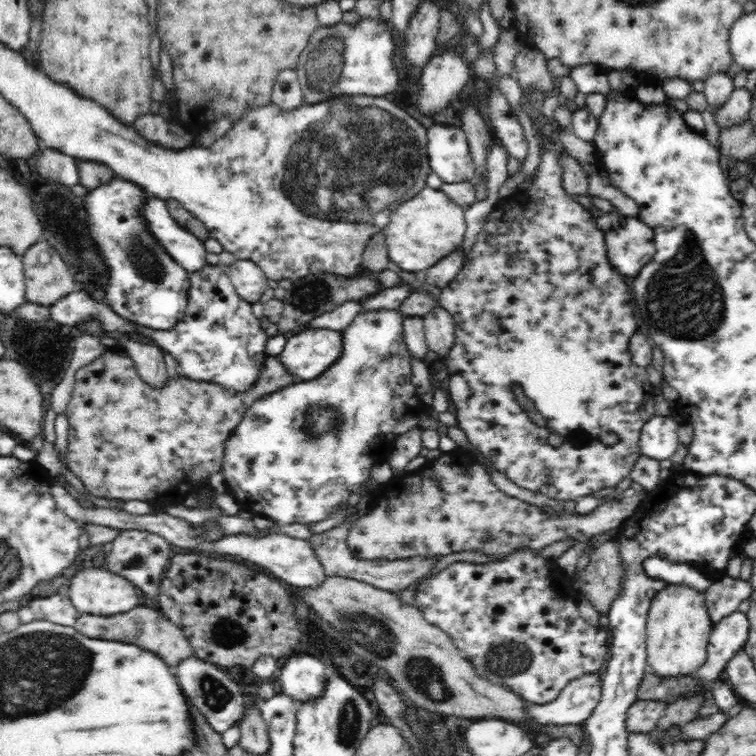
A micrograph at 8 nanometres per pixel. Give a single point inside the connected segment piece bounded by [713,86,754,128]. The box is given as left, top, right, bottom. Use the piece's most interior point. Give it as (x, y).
(739, 105)

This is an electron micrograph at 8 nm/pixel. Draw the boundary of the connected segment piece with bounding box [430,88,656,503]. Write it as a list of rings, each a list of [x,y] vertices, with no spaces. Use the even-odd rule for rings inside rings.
[[[528,88],[528,106],[524,112],[529,116],[532,128],[535,130],[535,136],[538,139],[540,161],[535,173],[532,174],[532,178],[529,180],[530,185],[528,188],[524,188],[524,190],[522,189],[516,194],[506,197],[502,202],[494,204],[488,220],[486,220],[488,224],[476,234],[476,243],[472,251],[465,256],[464,266],[444,288],[438,291],[439,306],[445,308],[452,315],[456,323],[456,330],[454,346],[450,348],[448,354],[440,359],[434,359],[431,356],[430,362],[435,370],[436,382],[445,388],[450,404],[456,406],[456,424],[465,432],[473,449],[481,453],[484,459],[487,459],[497,471],[506,475],[506,478],[516,486],[530,492],[542,493],[548,498],[562,503],[563,501],[577,500],[580,497],[592,495],[603,488],[615,488],[624,478],[630,476],[634,464],[642,456],[640,453],[642,427],[650,417],[655,415],[653,395],[656,388],[648,381],[646,368],[638,366],[632,360],[629,342],[638,330],[636,318],[634,318],[634,308],[630,304],[632,302],[632,294],[630,294],[622,274],[608,260],[604,238],[605,232],[601,229],[598,230],[594,226],[594,220],[592,220],[590,212],[584,210],[578,204],[578,201],[572,200],[572,196],[562,186],[563,170],[560,152],[559,154],[556,152],[556,145],[551,137],[552,130],[554,130],[552,119],[548,119],[541,112],[536,117],[533,117],[530,113],[531,108],[529,105],[532,102],[530,95],[536,91],[540,90],[538,88]],[[514,384],[520,384],[520,388],[524,390],[524,396],[534,402],[536,412],[544,420],[542,426],[526,416],[526,412],[522,410],[522,406],[514,398],[514,392],[512,392]],[[498,414],[504,414],[506,418],[508,416],[518,416],[520,420],[490,420],[490,418],[500,418]],[[608,430],[616,432],[620,437],[620,441],[612,448],[606,448],[599,438],[600,434],[604,434]],[[550,434],[560,434],[562,444],[558,448],[554,448],[548,442]]]

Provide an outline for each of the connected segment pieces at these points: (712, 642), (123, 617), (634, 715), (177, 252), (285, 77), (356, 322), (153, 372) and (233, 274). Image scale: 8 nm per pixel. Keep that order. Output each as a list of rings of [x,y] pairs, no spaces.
[[[734,611],[726,615],[722,620],[713,624],[713,629],[710,633],[710,638],[707,646],[707,659],[706,662],[694,673],[694,676],[699,680],[699,684],[710,692],[713,683],[723,676],[723,670],[726,668],[728,662],[739,651],[745,648],[745,642],[749,637],[749,620],[746,613],[741,611]]]
[[[146,602],[140,606],[119,614],[102,618],[102,616],[80,616],[75,622],[75,629],[88,638],[116,638],[116,642],[132,643],[144,650],[152,651],[170,668],[177,667],[185,658],[196,657],[195,648],[189,644],[186,635],[156,607]]]
[[[638,699],[627,710],[626,729],[629,732],[652,733],[662,720],[668,703]]]
[[[150,196],[143,204],[143,218],[149,232],[166,252],[189,273],[207,265],[204,241],[182,228],[169,213],[165,199]]]
[[[282,69],[272,91],[272,104],[281,110],[290,111],[305,105],[303,90],[295,70]]]
[[[399,308],[386,310],[362,310],[358,316],[342,331],[343,333],[343,351],[340,358],[332,363],[332,366],[322,372],[320,376],[312,380],[292,383],[286,388],[267,394],[252,403],[244,412],[239,426],[232,430],[231,437],[228,438],[225,446],[225,458],[223,459],[223,468],[221,473],[226,481],[228,494],[232,495],[238,504],[239,511],[248,512],[251,516],[266,517],[278,525],[286,524],[310,524],[320,522],[331,516],[336,508],[347,503],[348,496],[356,492],[361,484],[366,483],[370,477],[372,468],[376,464],[382,464],[390,460],[390,454],[393,450],[396,438],[404,434],[406,430],[418,427],[420,416],[426,413],[424,405],[421,403],[421,397],[412,385],[410,376],[412,368],[410,367],[410,352],[404,342],[403,322],[405,317],[401,314]]]
[[[123,336],[119,338],[122,348],[134,361],[136,370],[148,386],[160,389],[168,382],[166,374],[165,354],[160,347],[134,336]]]
[[[236,260],[229,266],[228,272],[240,298],[248,302],[256,302],[262,298],[267,288],[267,276],[255,262]]]

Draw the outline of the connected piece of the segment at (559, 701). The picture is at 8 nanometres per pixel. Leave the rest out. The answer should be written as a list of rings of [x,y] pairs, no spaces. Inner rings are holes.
[[[597,672],[582,674],[578,678],[570,681],[558,695],[556,700],[544,704],[529,703],[527,706],[527,715],[534,718],[534,721],[540,725],[584,725],[587,718],[592,714],[596,705],[601,699],[601,678]]]

